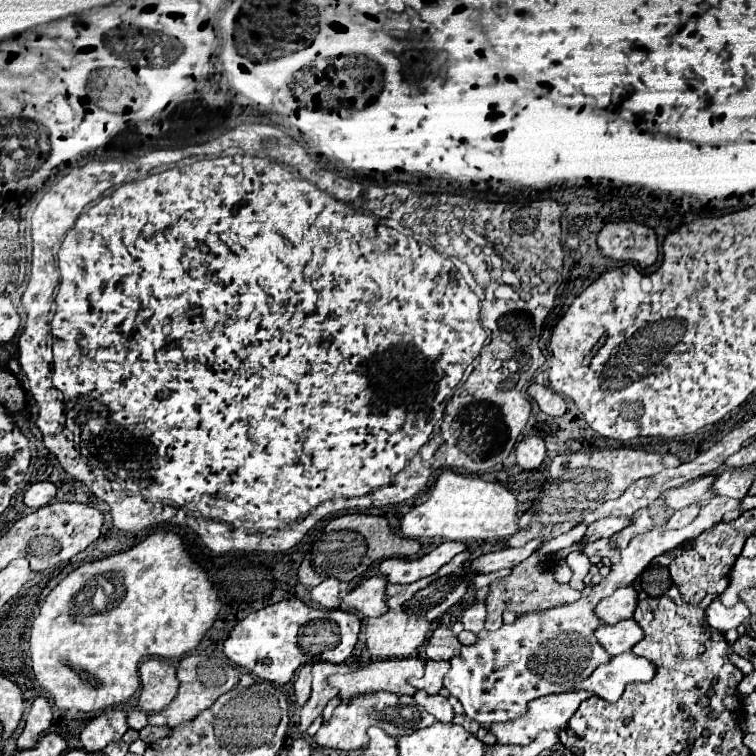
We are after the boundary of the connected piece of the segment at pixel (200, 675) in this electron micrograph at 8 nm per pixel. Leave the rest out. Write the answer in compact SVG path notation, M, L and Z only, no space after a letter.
M185 655L177 667L177 679L179 679L179 687L181 691L177 693L177 697L169 703L169 707L165 707L161 713L149 713L149 725L161 726L169 725L169 727L177 727L185 721L191 721L193 717L197 717L201 711L205 711L207 707L211 707L219 695L227 693L229 689L233 689L239 681L241 673L235 671L235 667L227 661L227 657L205 657L205 655Z

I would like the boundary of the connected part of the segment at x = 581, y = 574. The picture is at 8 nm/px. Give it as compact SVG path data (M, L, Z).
M571 551L567 557L565 557L565 563L571 567L571 571L573 571L573 577L571 577L571 581L569 581L569 585L573 587L573 589L577 589L577 591L583 591L583 587L585 587L585 575L589 573L589 567L591 567L591 563L589 563L589 557L585 557L585 553L581 553L581 551Z

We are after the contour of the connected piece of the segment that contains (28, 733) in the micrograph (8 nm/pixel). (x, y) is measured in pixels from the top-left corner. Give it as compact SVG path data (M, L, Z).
M37 697L31 705L27 719L25 719L25 729L17 739L17 747L19 749L33 749L37 745L39 737L49 729L51 719L53 719L53 713L51 713L47 699Z

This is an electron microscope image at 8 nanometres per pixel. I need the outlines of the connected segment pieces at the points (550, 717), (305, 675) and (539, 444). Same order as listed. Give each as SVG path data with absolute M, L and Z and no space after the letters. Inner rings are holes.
M569 691L569 693L545 695L545 697L533 699L533 701L529 701L525 715L513 719L513 721L493 723L489 733L493 733L497 737L497 743L503 743L503 745L529 745L537 737L537 733L557 729L557 727L565 727L567 721L571 719L571 715L577 711L579 703L587 697L591 697L591 693L587 693L587 691Z
M303 665L297 673L297 681L293 683L295 687L295 699L299 705L305 705L307 699L309 699L309 693L311 693L311 665Z
M531 435L531 437L523 437L521 443L517 445L517 463L527 469L533 471L537 469L545 459L545 443L541 437Z

